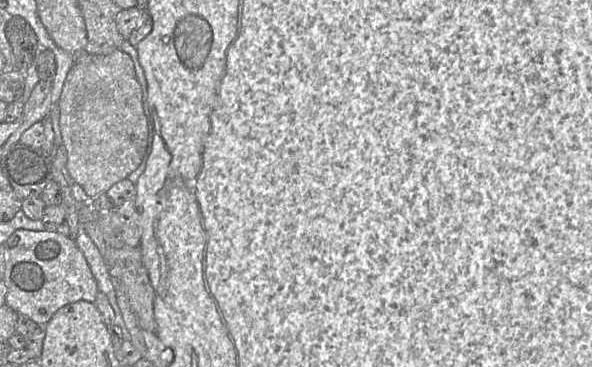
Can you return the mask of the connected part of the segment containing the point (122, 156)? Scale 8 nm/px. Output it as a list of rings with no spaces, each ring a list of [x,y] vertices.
[[[116,49],[106,55],[91,55],[85,52],[74,54],[74,63],[68,71],[60,98],[58,100],[59,107],[59,125],[63,141],[67,154],[67,170],[70,177],[78,183],[85,193],[92,197],[99,194],[104,194],[111,188],[115,183],[126,179],[133,171],[135,171],[142,162],[143,156],[147,149],[148,141],[148,125],[147,119],[143,110],[142,105],[142,88],[135,75],[134,63],[131,57],[123,52],[122,50]]]

